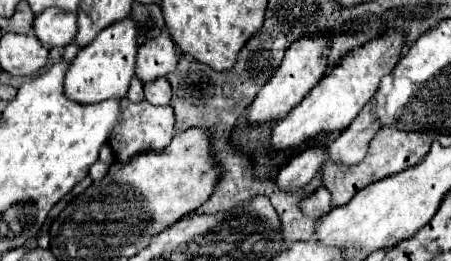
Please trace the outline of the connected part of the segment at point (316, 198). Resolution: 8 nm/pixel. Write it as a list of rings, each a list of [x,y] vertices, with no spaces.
[[[323,186],[317,188],[313,194],[309,194],[307,198],[303,198],[303,200],[299,202],[299,210],[301,210],[303,214],[315,218],[315,220],[321,218],[323,214],[327,214],[331,208],[333,208],[333,206],[331,206],[331,196],[329,196],[329,192],[327,192]]]

